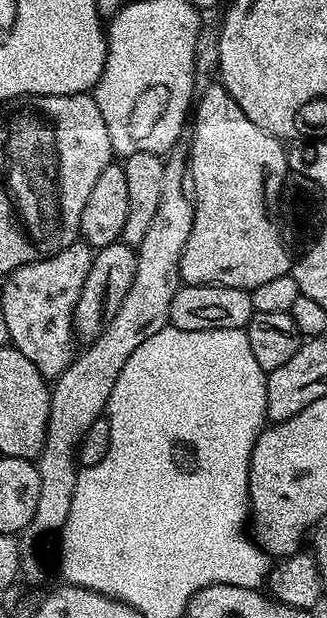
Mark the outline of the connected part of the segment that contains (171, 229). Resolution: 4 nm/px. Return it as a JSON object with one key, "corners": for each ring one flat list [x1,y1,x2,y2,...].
{"corners":[[183,143,176,145,163,165,160,203,145,237,137,247,132,286,117,311,110,314,102,333,86,346,84,353,82,350,76,356,60,377,54,378,47,434,37,458,41,491,37,495,37,511,29,526,30,532,39,537,46,533,58,534,63,528,69,515,69,503,73,503,79,444,85,431,93,427,97,418,104,416,117,375,121,375,121,367,129,363,129,355,133,355,133,351,137,351,149,335,157,335,157,331,168,328,169,307,173,303,173,295,181,288,182,253,194,221,195,207,189,192,188,146]]}

